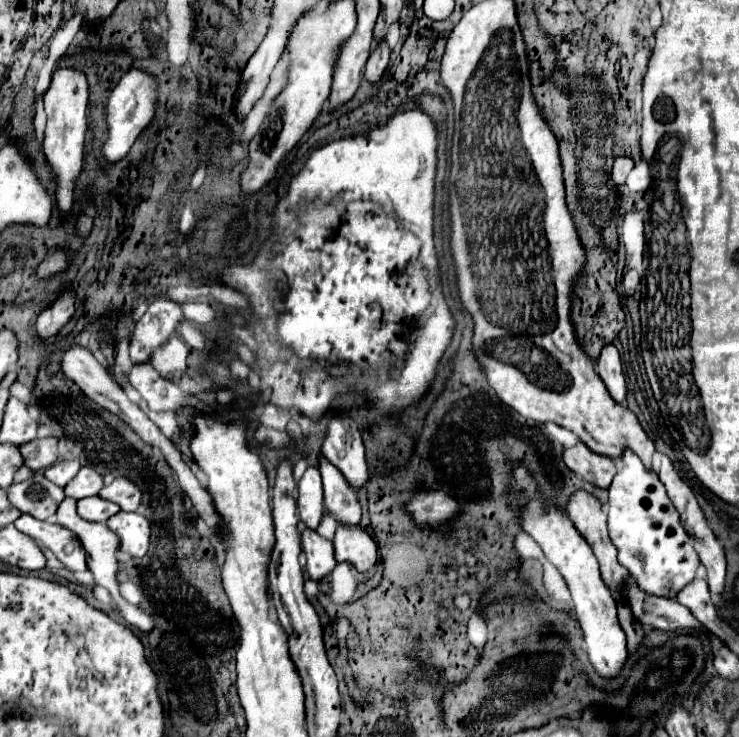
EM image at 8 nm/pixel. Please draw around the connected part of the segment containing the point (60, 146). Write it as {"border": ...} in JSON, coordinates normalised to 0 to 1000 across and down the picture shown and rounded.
{"border":[[[84,80],[84,88],[70,99],[68,118],[60,129],[60,148],[65,156],[60,178],[60,208],[76,237],[78,259],[76,270],[89,289],[100,275],[100,246],[111,229],[114,183],[116,183],[116,148],[119,148],[119,110],[111,94],[97,88],[95,80]]]}

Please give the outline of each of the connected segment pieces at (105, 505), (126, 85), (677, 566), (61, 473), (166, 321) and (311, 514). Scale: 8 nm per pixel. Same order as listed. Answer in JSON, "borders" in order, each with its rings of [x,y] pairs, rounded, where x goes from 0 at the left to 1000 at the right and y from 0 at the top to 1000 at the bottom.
{"borders":[[[[133,672],[106,680],[106,699],[116,707],[143,707],[152,699],[157,699],[160,693],[162,693],[162,688],[157,682],[141,680]]],[[[176,94],[162,107],[162,113],[152,123],[146,142],[143,142],[146,189],[141,194],[138,208],[146,218],[162,218],[176,205],[176,199],[181,197],[187,183],[206,167],[208,153],[211,153],[211,137],[214,137],[214,113],[211,113],[208,102],[189,96],[189,94]]],[[[844,612],[836,631],[823,677],[823,720],[836,745],[836,761],[850,772],[853,783],[861,786],[866,802],[909,813],[939,786],[942,769],[947,767],[945,750],[920,712],[917,693],[901,672],[890,645],[877,642],[855,612]]],[[[84,626],[84,628],[76,628],[76,631],[65,634],[60,639],[60,645],[70,655],[76,655],[78,661],[89,661],[97,653],[97,647],[103,647],[106,636],[108,636],[108,628],[106,626]]],[[[214,403],[203,411],[195,430],[184,438],[179,460],[176,460],[176,484],[181,493],[200,493],[206,476],[222,468],[233,455],[235,446],[249,436],[246,414]]],[[[417,634],[411,647],[403,655],[403,696],[409,710],[417,718],[428,718],[436,699],[438,699],[438,669],[436,669],[436,650],[428,634]]]]}

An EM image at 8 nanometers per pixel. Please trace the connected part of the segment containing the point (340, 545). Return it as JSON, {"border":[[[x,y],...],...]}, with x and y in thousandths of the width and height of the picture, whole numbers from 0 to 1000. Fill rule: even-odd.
{"border":[[[457,712],[452,729],[452,745],[457,764],[471,764],[482,769],[487,777],[501,775],[512,761],[506,731],[484,712],[479,715]]]}

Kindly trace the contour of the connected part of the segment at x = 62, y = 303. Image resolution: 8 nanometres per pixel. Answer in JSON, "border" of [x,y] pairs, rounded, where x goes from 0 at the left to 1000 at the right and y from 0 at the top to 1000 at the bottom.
{"border":[[[89,392],[73,411],[70,417],[65,417],[62,422],[57,422],[51,427],[51,436],[49,436],[49,446],[51,446],[51,457],[57,463],[73,457],[81,452],[81,446],[97,433],[100,427],[100,395],[97,392]]]}

